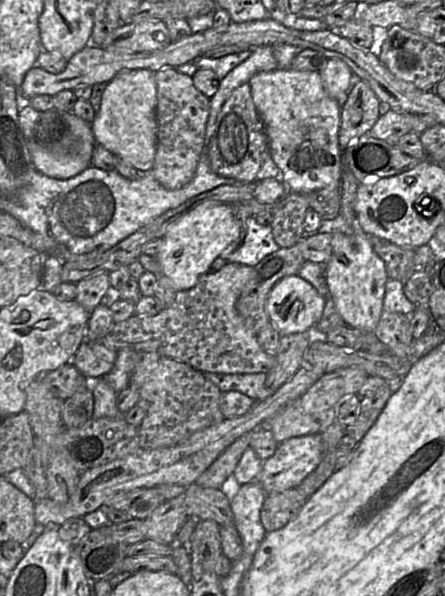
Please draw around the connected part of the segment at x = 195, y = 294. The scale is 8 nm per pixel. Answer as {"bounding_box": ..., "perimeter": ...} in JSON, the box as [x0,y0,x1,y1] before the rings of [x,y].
{"bounding_box":[98,263,275,373],"perimeter":[[[227,263],[214,273],[202,275],[191,289],[180,290],[172,304],[156,315],[133,315],[113,323],[111,330],[98,341],[118,351],[131,348],[155,352],[186,363],[205,373],[268,373],[275,365],[275,355],[264,350],[257,334],[250,331],[236,309],[236,302],[252,275],[253,267]]]}

